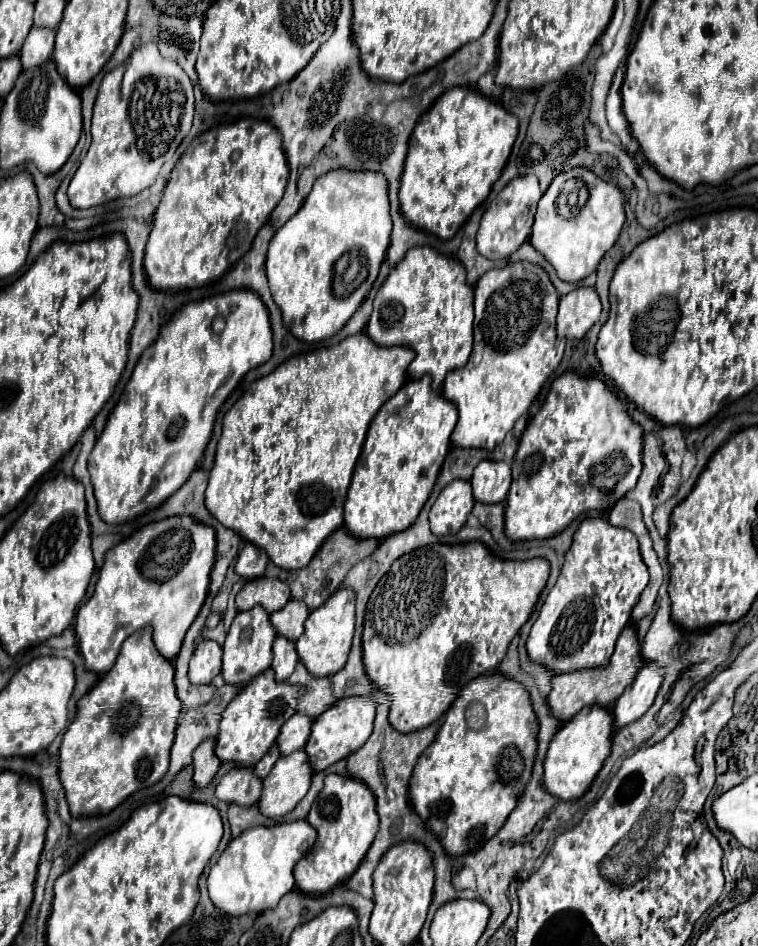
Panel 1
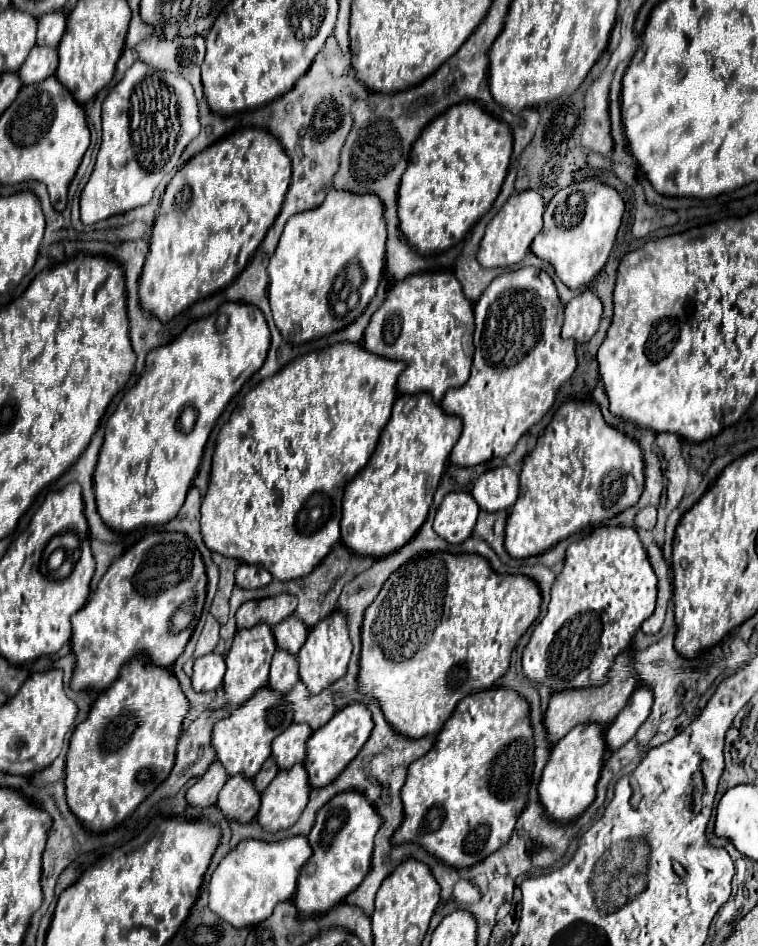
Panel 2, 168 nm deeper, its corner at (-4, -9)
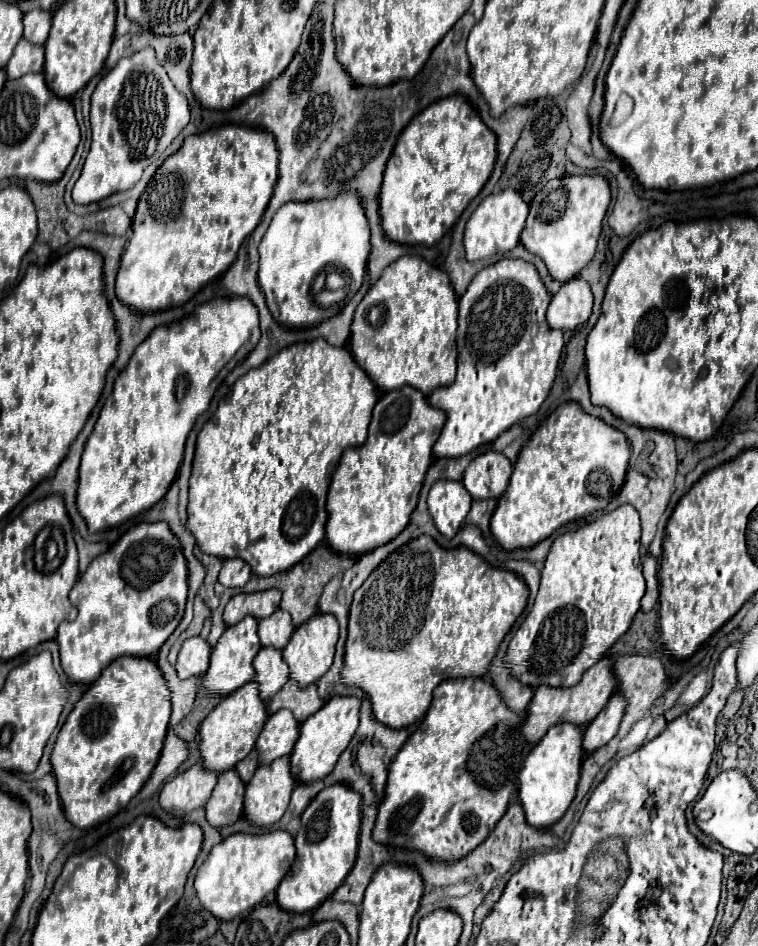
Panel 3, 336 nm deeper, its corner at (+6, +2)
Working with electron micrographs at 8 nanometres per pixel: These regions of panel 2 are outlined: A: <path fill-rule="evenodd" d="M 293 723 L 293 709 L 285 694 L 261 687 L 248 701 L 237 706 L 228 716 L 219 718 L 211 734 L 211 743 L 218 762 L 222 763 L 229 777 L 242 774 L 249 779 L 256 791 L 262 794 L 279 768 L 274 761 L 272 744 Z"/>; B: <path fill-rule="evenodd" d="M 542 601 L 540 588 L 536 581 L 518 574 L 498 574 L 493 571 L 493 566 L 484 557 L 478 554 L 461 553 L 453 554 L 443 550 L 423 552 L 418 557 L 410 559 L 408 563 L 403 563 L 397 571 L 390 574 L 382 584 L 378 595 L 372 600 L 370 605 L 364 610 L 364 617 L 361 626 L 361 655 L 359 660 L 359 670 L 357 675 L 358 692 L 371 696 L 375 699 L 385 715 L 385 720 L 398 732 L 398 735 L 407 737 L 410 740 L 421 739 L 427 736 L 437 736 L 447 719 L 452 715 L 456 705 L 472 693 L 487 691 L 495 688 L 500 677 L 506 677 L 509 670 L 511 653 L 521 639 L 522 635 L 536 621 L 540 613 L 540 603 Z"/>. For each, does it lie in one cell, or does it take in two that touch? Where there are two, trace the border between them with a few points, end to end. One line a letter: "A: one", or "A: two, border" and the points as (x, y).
A: two, border (271, 756), (261, 767), (251, 778)
B: one

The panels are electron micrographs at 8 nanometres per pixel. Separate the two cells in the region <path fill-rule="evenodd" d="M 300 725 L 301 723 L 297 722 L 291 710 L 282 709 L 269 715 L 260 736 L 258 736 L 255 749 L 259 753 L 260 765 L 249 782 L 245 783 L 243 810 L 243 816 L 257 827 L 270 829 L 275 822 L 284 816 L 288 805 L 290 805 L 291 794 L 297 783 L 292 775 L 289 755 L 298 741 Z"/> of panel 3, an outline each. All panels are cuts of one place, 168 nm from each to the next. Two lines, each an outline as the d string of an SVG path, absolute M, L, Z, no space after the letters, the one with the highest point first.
M282 709L269 715L255 745L259 763L272 764L282 756L291 755L298 741L300 725L291 710Z
M282 756L274 760L272 764L260 764L249 782L245 783L243 816L257 825L257 827L270 829L287 811L288 805L290 805L291 794L296 785L296 779L294 779L291 771L289 756Z

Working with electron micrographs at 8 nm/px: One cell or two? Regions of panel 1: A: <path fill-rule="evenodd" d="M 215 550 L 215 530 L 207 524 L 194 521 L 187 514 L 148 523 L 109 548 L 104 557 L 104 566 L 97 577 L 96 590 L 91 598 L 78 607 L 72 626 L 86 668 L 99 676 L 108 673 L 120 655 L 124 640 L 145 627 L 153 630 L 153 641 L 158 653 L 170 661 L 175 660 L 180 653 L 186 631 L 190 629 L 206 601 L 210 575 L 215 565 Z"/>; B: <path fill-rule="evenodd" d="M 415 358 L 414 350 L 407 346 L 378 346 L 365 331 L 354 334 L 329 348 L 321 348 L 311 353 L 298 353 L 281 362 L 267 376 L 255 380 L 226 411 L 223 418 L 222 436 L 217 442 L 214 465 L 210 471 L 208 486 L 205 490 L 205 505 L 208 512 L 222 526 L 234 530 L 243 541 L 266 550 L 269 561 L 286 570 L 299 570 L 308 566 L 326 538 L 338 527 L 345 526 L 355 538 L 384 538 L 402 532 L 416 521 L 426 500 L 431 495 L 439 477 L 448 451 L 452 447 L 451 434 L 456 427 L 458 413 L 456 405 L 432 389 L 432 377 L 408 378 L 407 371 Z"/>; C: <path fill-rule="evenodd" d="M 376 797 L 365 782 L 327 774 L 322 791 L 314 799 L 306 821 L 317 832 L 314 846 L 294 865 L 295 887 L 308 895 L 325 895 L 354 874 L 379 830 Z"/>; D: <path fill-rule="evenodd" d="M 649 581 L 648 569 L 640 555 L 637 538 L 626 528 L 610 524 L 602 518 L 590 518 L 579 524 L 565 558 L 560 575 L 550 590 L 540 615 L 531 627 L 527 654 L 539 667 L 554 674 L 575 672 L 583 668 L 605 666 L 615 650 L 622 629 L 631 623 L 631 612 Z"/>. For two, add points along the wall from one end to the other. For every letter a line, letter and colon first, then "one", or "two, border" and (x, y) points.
A: one
B: two, border (408, 378), (377, 410), (368, 424), (342, 506), (343, 525)
C: one
D: one

